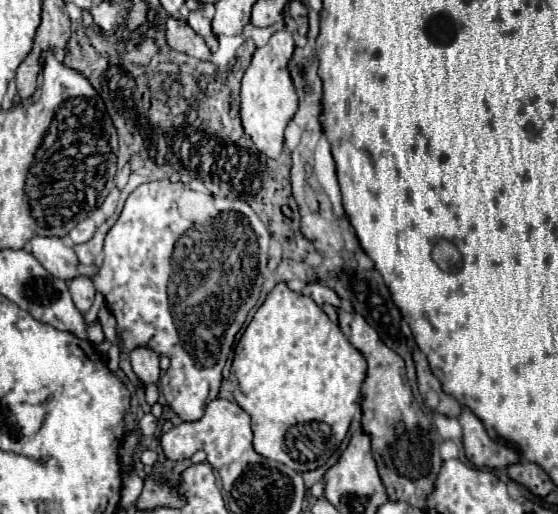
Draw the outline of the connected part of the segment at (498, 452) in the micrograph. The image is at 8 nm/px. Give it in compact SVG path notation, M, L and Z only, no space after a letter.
M465 408L461 412L459 424L463 428L465 456L471 464L475 464L479 468L503 470L503 468L507 468L507 464L517 464L521 460L519 452L515 448L499 444L489 438L481 420L469 408Z

